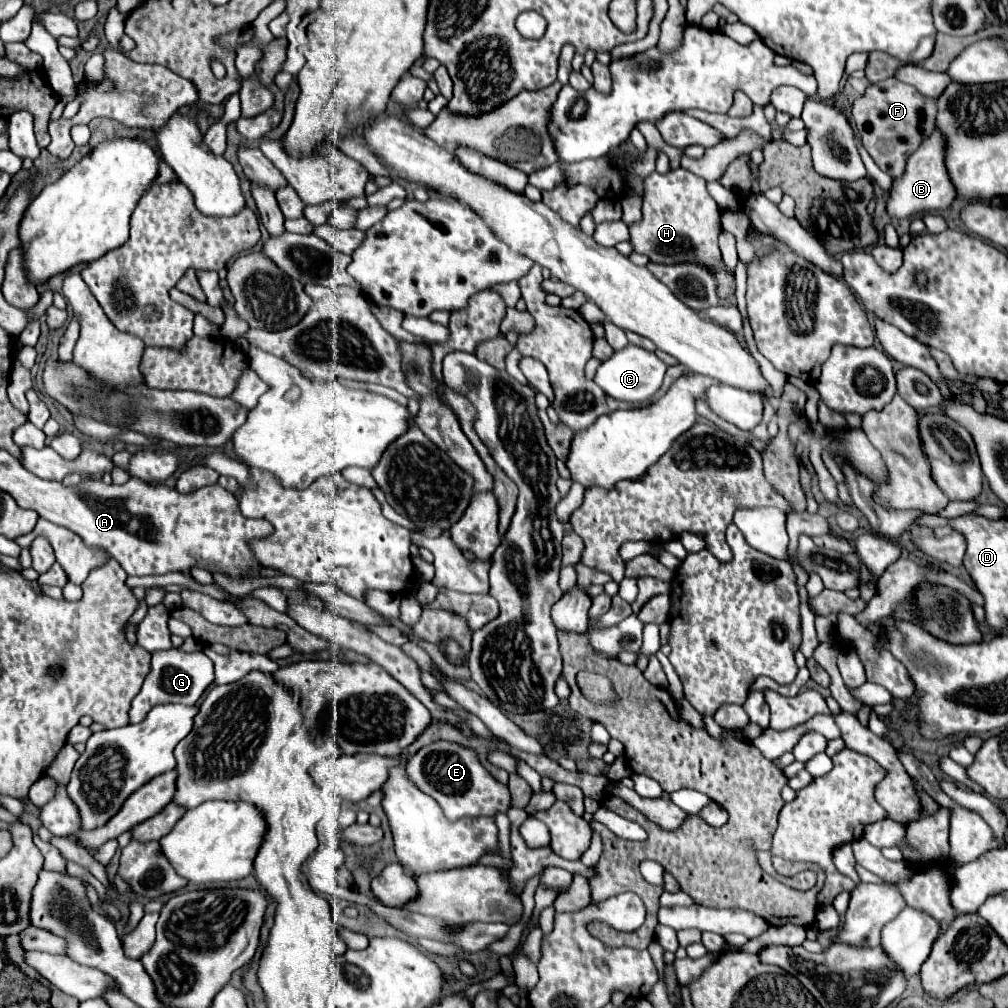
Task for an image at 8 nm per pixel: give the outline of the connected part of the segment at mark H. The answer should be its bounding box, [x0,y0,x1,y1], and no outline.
[629,169,735,301]

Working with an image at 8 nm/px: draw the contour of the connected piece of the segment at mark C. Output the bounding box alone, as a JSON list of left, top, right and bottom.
[595,345,667,403]

